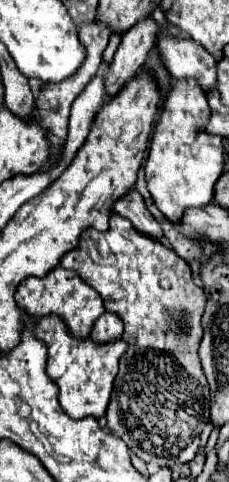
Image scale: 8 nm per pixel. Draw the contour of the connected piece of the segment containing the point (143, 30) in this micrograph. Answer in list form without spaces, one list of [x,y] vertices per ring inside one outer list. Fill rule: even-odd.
[[[145,17],[139,23],[135,23],[129,31],[123,33],[121,45],[115,51],[109,79],[105,85],[109,87],[109,97],[115,95],[125,81],[129,81],[137,69],[147,61],[149,49],[155,45],[159,25],[153,17]]]

